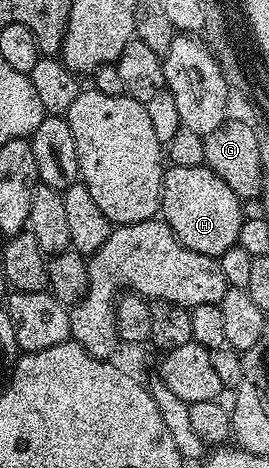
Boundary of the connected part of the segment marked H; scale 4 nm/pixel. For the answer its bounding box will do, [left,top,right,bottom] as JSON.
[160,166,242,258]

